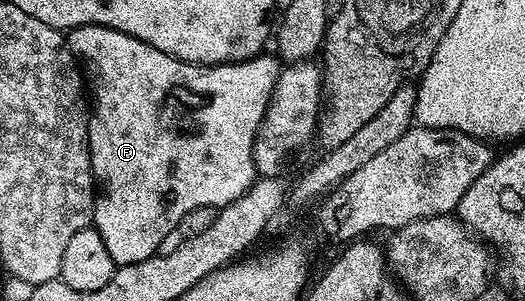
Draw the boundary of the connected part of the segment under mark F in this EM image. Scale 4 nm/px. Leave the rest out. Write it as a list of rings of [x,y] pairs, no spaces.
[[[80,26],[68,31],[67,41],[69,50],[77,59],[84,81],[87,83],[88,93],[91,95],[91,113],[89,115],[89,155],[95,183],[95,197],[93,199],[92,229],[103,236],[103,245],[111,255],[114,267],[126,266],[152,258],[157,253],[159,244],[167,232],[177,229],[179,220],[191,208],[216,206],[218,208],[239,200],[245,191],[257,181],[259,175],[257,165],[253,159],[253,145],[257,129],[265,110],[269,107],[273,85],[281,75],[282,63],[272,53],[262,52],[255,58],[245,62],[229,62],[226,66],[196,66],[194,62],[180,62],[175,56],[167,56],[167,52],[159,52],[159,48],[151,48],[151,44],[143,44],[143,40],[135,40],[123,32],[115,32],[111,28],[102,26]]]

